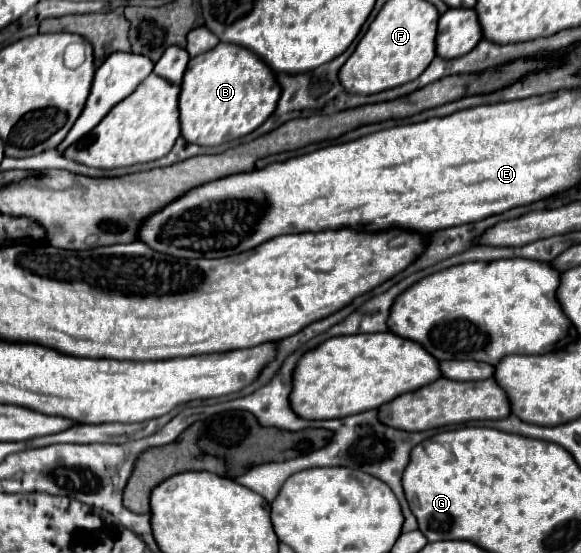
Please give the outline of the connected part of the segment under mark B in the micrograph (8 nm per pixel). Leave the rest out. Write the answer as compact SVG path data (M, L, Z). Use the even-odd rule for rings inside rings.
M219 44L217 48L213 48L213 52L205 52L205 56L189 60L179 96L181 134L187 142L201 146L217 146L243 138L273 114L279 94L281 86L275 80L275 72L263 60L257 60L257 56L253 56L253 52L249 52L247 48L237 48L237 44Z

